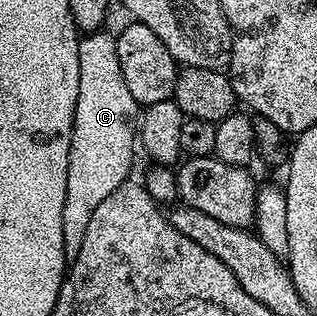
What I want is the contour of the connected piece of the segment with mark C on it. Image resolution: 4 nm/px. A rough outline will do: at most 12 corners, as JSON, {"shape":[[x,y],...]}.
{"shape":[[117,41],[79,45],[63,201],[66,260],[130,178],[139,104]]}

